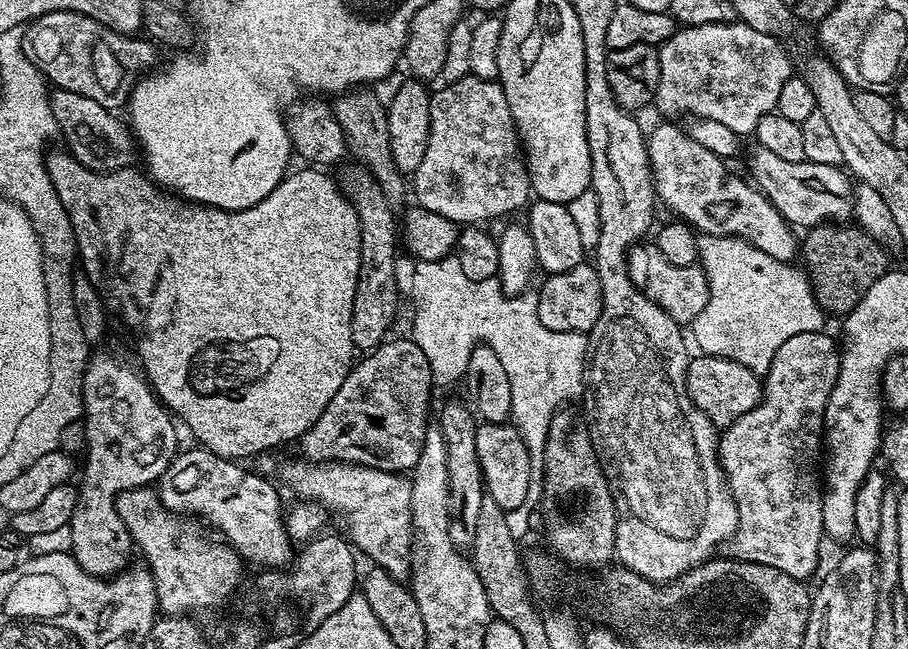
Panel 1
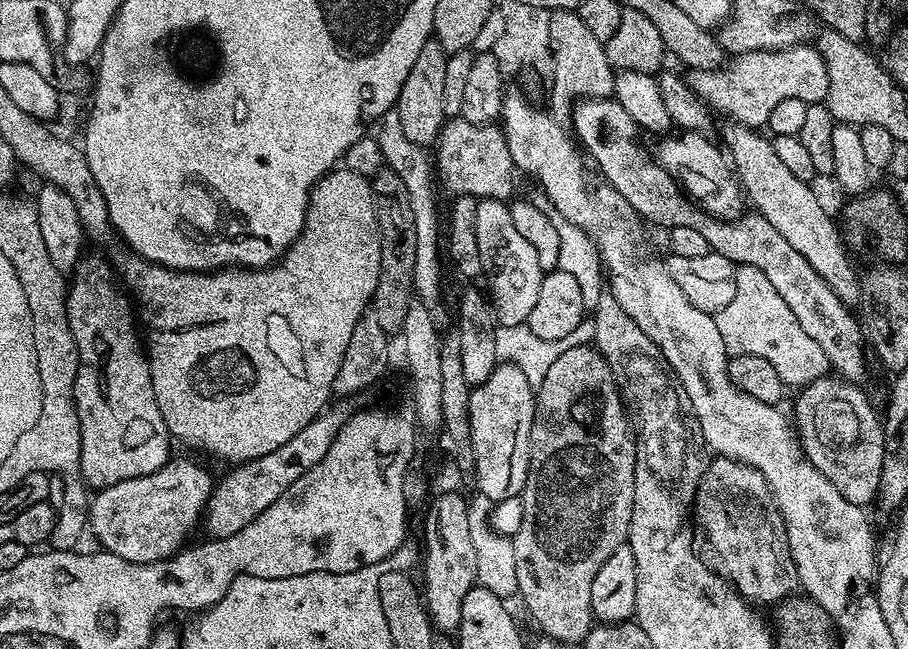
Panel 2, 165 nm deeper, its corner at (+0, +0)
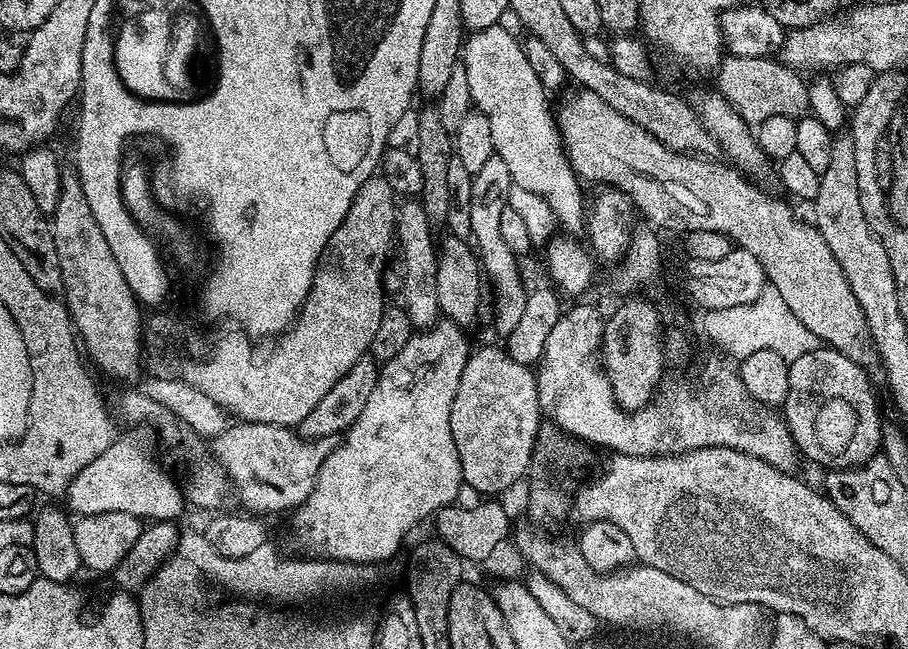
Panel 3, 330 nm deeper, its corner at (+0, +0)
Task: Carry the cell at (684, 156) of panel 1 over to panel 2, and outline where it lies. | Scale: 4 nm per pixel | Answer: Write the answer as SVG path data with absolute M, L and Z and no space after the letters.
M614 98L577 100L572 106L570 128L579 147L590 158L592 155L600 167L604 175L601 177L610 187L618 190L626 202L630 202L641 221L661 224L664 230L671 230L674 226L694 226L698 234L704 235L711 251L722 254L722 258L730 258L737 266L749 264L762 270L762 274L770 278L774 290L782 294L786 306L794 310L794 318L798 318L802 330L806 330L806 334L810 334L810 338L822 346L831 371L845 380L862 381L868 372L864 365L866 339L853 309L840 300L818 270L814 270L814 266L810 266L810 262L798 250L794 250L794 246L790 246L790 242L786 242L786 238L782 238L782 234L778 234L778 230L774 230L766 218L755 210L748 210L735 220L718 220L698 210L676 179L640 145L641 127Z

